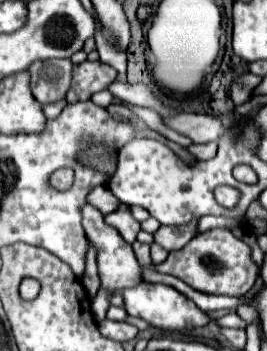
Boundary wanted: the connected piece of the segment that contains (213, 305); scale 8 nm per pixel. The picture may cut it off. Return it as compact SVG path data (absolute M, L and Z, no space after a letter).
M188 287L186 297L192 299L202 311L210 313L210 311L218 311L218 309L236 309L242 301L236 297L226 297L226 295L204 295L194 291L192 287Z

